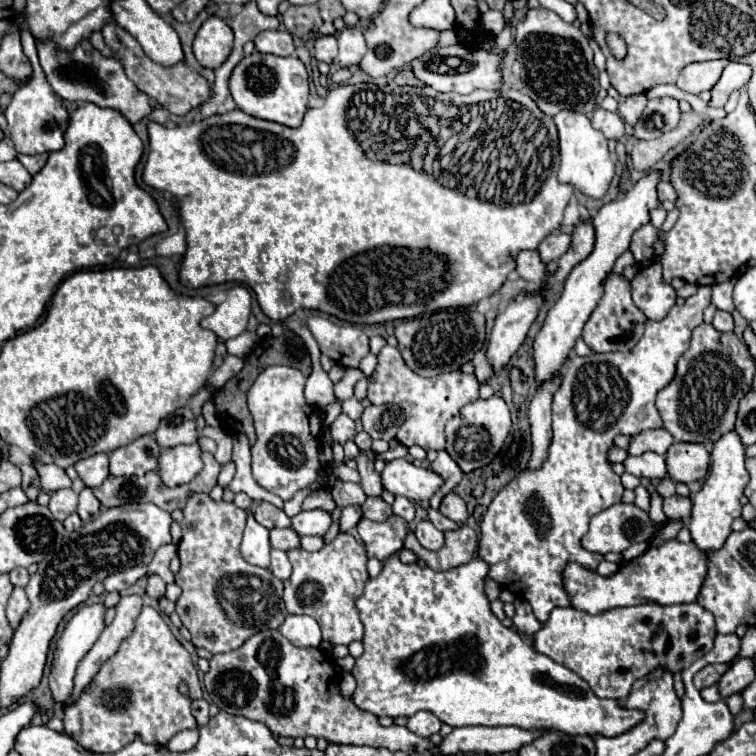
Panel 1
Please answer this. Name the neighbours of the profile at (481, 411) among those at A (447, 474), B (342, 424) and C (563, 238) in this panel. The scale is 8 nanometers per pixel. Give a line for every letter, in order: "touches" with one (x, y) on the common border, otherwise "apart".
A: touches (454, 461)
B: apart
C: apart

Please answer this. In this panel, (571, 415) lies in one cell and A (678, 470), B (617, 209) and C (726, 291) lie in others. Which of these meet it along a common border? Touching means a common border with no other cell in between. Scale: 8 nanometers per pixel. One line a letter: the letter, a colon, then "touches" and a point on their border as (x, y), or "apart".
A: apart
B: touches (565, 363)
C: touches (711, 294)

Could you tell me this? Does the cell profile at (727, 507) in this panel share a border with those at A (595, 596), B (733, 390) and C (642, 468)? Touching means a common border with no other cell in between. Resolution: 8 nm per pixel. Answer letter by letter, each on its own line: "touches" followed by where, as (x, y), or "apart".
A: touches (699, 549)
B: touches (723, 435)
C: apart

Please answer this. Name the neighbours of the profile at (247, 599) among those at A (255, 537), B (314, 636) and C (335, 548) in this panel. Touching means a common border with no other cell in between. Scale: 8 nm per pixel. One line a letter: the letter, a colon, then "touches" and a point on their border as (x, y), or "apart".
A: touches (240, 550)
B: touches (283, 620)
C: touches (283, 599)

